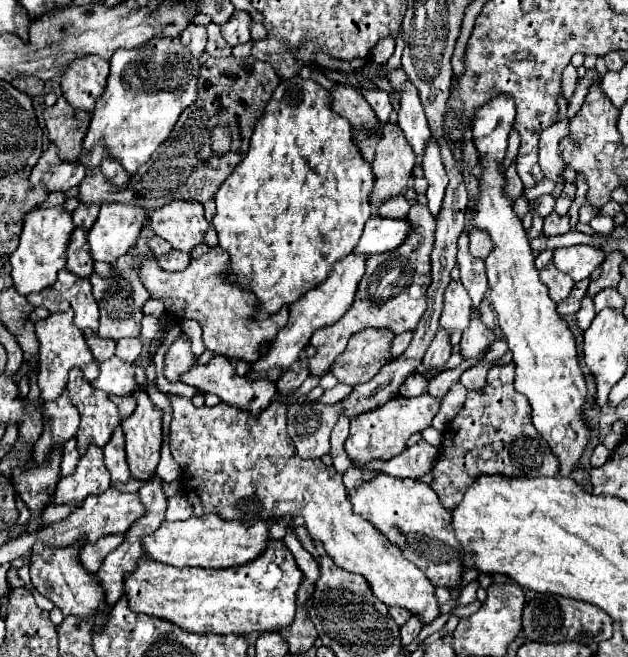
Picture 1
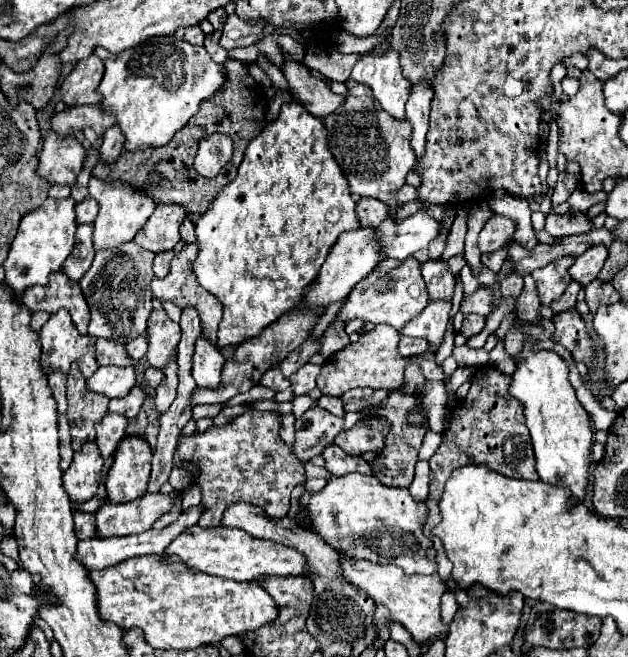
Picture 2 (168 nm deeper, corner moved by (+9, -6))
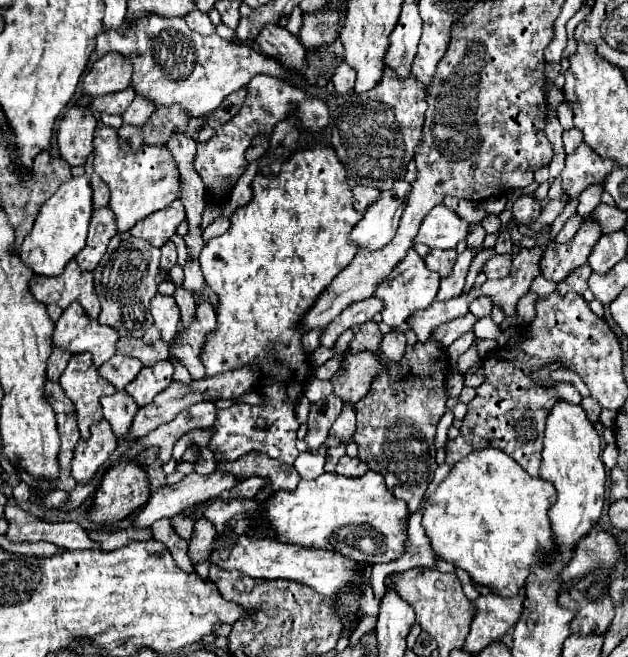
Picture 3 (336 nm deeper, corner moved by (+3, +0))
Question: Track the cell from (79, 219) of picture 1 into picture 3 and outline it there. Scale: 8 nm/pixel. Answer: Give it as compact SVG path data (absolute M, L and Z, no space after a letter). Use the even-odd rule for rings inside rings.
M92 173L90 185L92 185L92 189L94 189L94 209L106 207L108 201L110 201L110 189L108 189L108 185L102 183L96 173Z

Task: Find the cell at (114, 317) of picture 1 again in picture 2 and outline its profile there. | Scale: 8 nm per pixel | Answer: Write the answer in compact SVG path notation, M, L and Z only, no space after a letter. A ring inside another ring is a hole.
M134 241L124 243L122 247L96 253L92 267L80 279L80 289L92 315L88 335L126 345L146 331L146 321L152 313L152 261L154 253L142 249Z

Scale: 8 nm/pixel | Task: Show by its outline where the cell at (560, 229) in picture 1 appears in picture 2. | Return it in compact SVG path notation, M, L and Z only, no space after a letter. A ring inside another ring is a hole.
M550 213L546 215L546 227L544 227L550 235L554 237L566 237L566 235L580 235L580 233L588 233L590 221L584 213L566 213L566 215L558 215L558 213Z

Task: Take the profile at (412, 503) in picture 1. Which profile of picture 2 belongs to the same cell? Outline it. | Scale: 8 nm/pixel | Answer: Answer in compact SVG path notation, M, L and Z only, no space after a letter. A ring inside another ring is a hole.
M348 473L332 477L318 493L302 493L300 505L308 507L312 529L316 529L330 547L358 559L396 563L408 575L436 573L436 549L422 533L428 521L428 507L422 499L414 499L408 489L384 485L374 475Z

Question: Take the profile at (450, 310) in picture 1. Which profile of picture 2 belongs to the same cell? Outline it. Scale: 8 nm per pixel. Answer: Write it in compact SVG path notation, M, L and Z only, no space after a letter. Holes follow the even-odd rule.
M426 261L422 265L422 277L426 281L430 301L452 301L456 277L448 271L444 261Z

